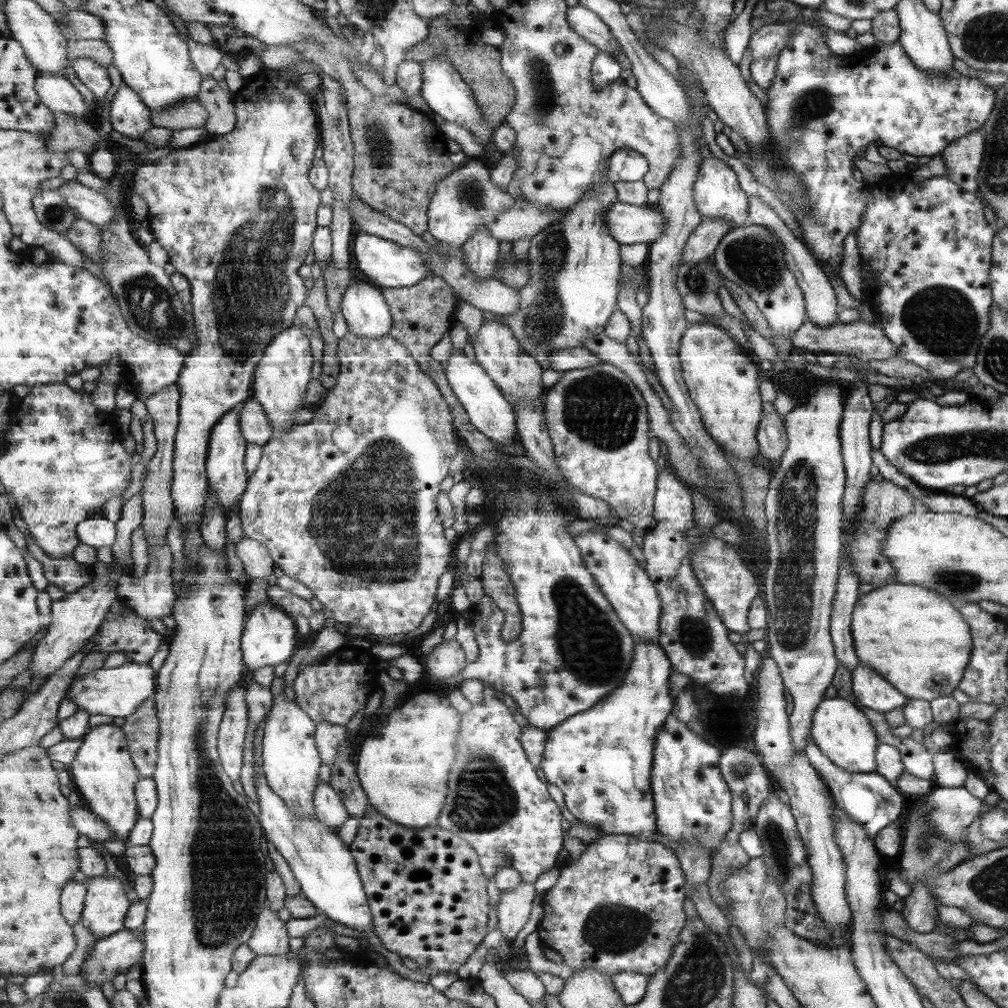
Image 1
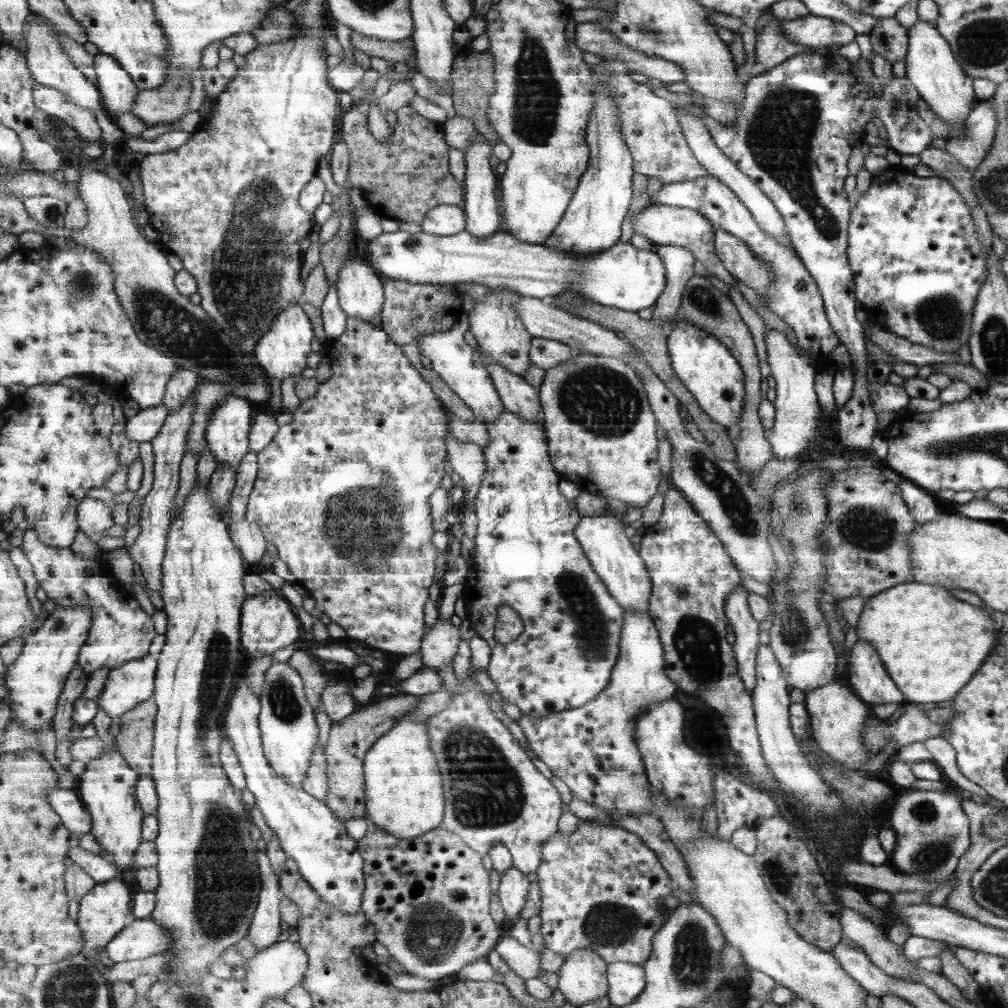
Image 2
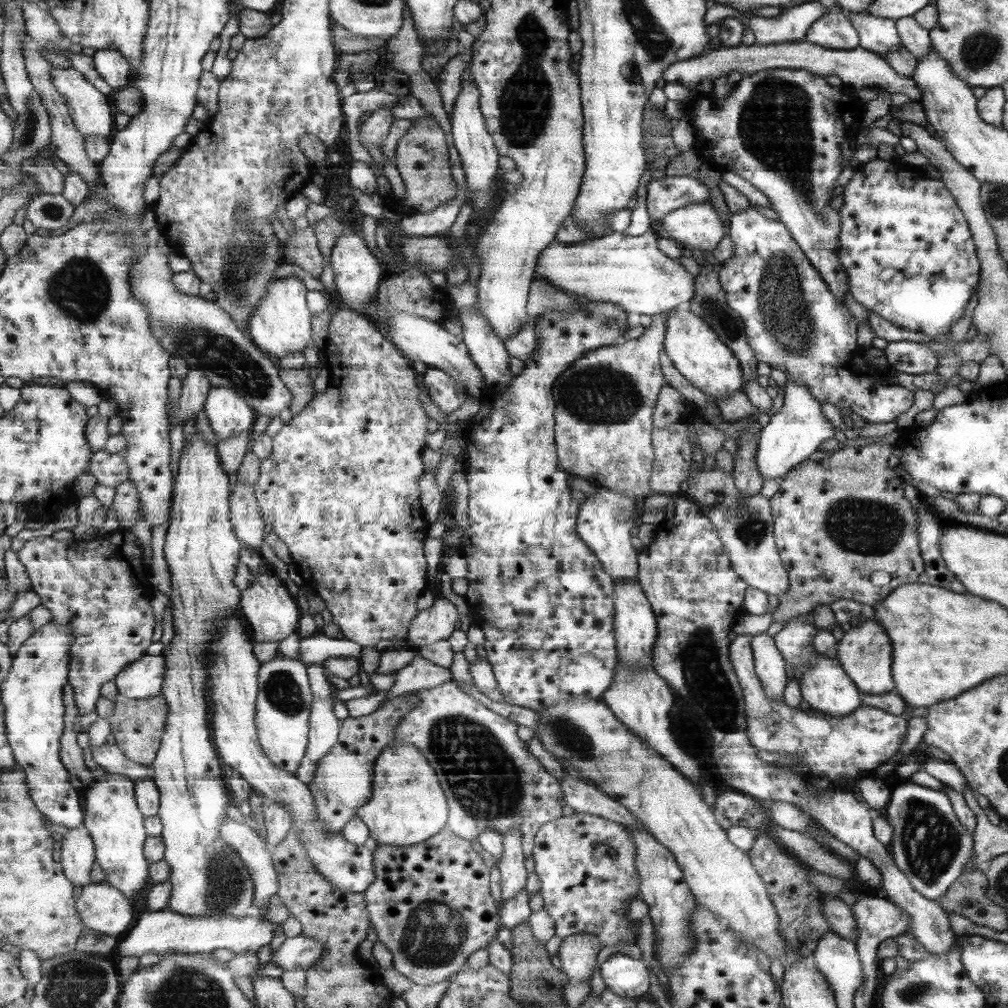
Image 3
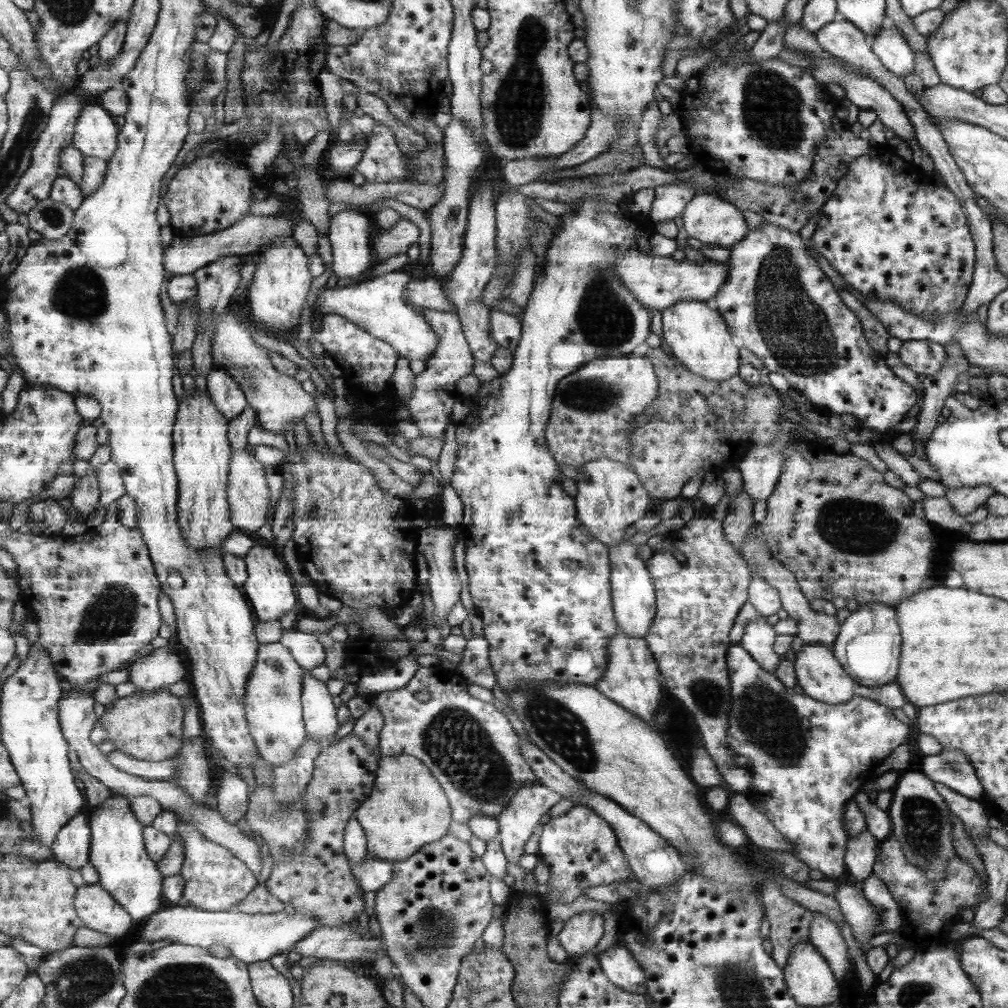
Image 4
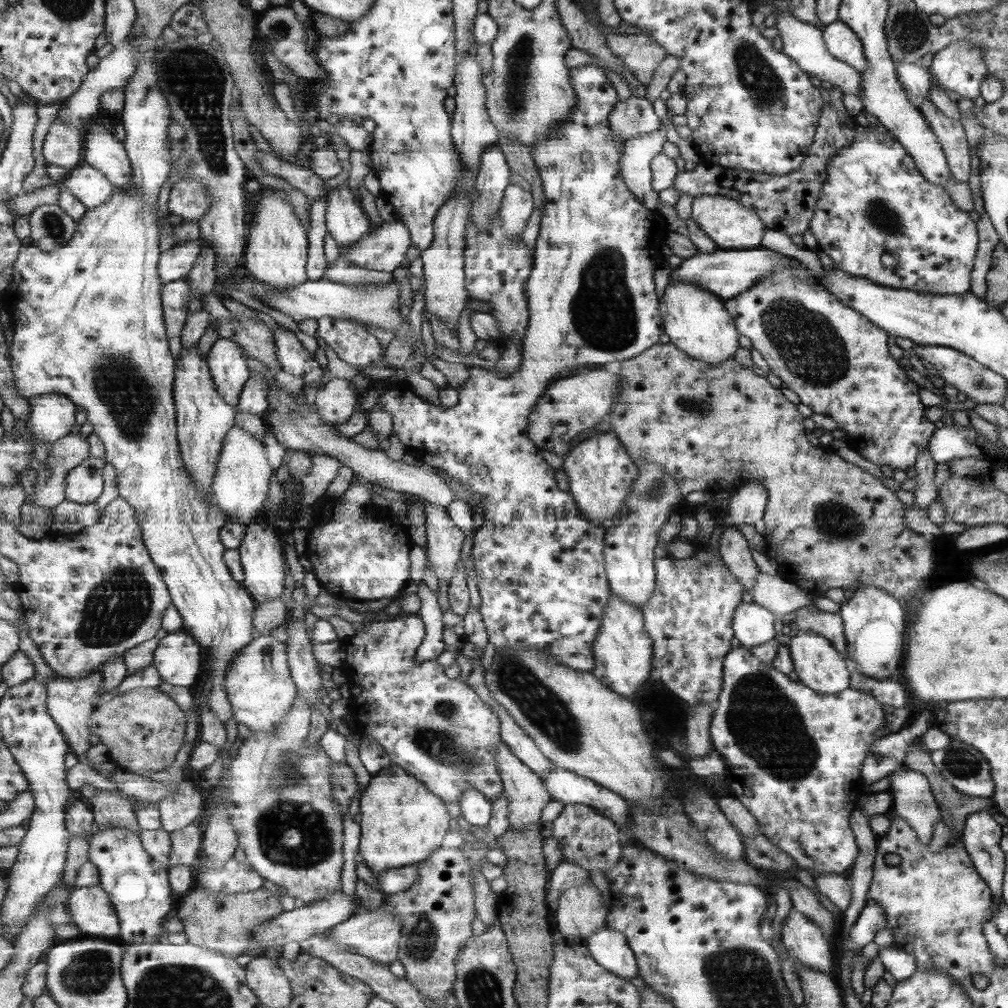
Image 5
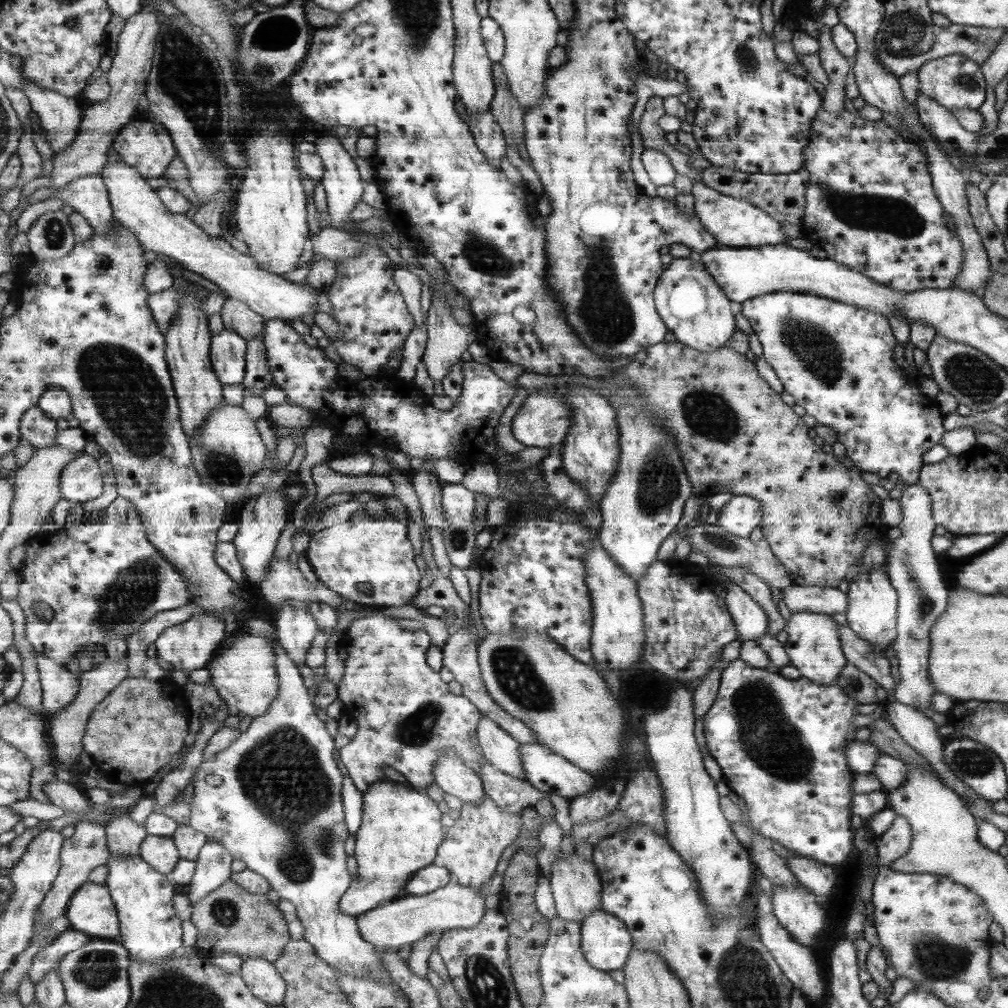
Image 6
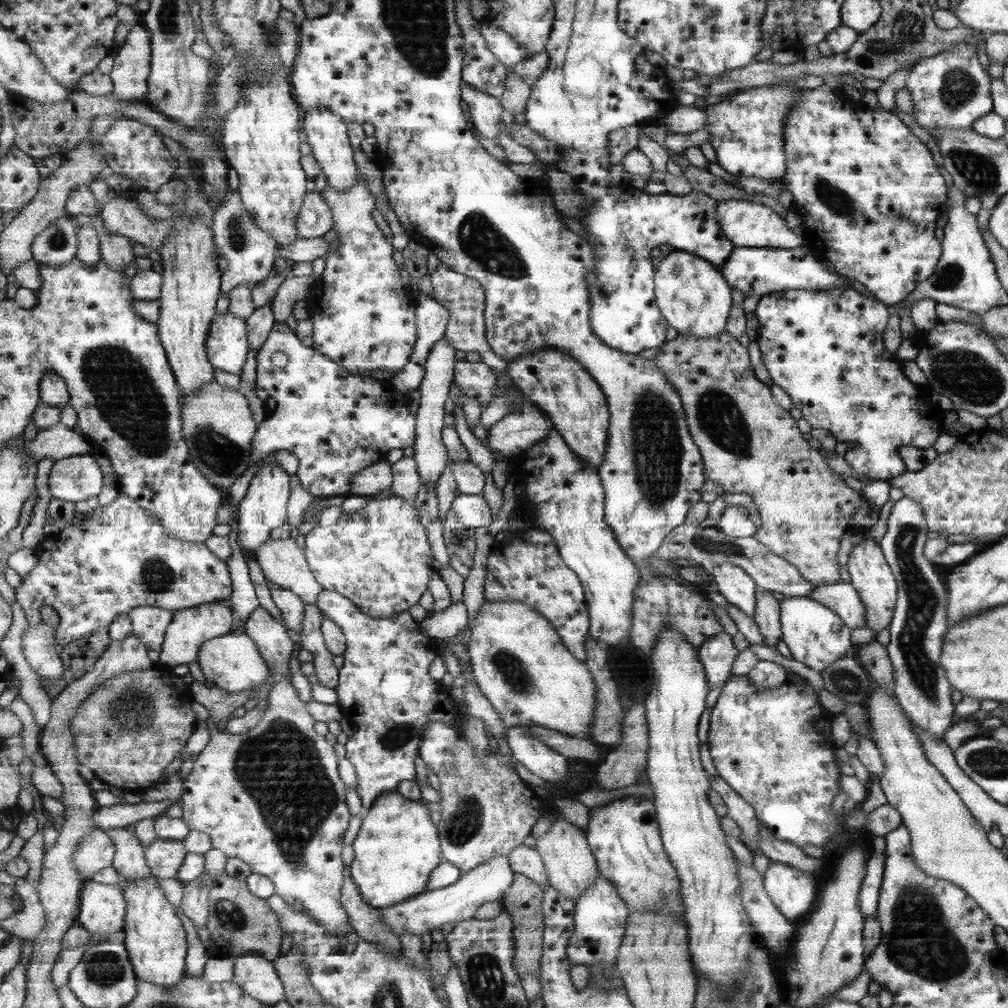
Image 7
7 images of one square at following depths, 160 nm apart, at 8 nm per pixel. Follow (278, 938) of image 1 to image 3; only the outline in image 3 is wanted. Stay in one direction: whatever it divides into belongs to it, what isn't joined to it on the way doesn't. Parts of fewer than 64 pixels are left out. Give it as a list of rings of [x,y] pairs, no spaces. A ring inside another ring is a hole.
[[[227,818],[227,823],[221,827],[222,837],[237,849],[241,858],[248,866],[256,886],[256,901],[254,912],[265,918],[269,912],[271,899],[280,889],[279,873],[267,842],[254,829],[248,828],[235,820]]]

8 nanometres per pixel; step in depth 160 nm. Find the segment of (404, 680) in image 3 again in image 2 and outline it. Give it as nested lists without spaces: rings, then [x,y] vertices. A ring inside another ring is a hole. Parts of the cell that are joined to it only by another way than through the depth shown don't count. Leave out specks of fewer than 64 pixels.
[[[347,318],[346,331],[337,339],[330,342],[331,349],[331,362],[334,365],[334,376],[327,382],[320,384],[319,392],[309,400],[301,401],[299,407],[293,412],[293,419],[290,423],[280,426],[279,432],[275,435],[274,441],[259,455],[260,471],[258,480],[255,482],[255,488],[250,494],[250,501],[247,507],[246,520],[249,522],[256,522],[263,530],[266,539],[272,542],[278,551],[278,556],[283,561],[290,572],[297,578],[299,588],[305,593],[309,594],[315,601],[315,608],[320,612],[325,612],[326,615],[339,626],[341,626],[344,632],[352,640],[359,640],[362,646],[369,649],[379,649],[386,654],[395,653],[402,655],[415,654],[415,652],[421,653],[422,640],[426,635],[425,631],[425,604],[429,602],[429,588],[435,584],[435,576],[437,576],[437,554],[439,550],[435,548],[433,544],[433,536],[435,536],[435,526],[433,522],[435,519],[432,515],[432,506],[430,503],[431,496],[435,494],[436,490],[441,488],[441,482],[445,478],[445,472],[447,472],[447,466],[445,466],[445,460],[449,458],[449,450],[447,450],[447,434],[449,434],[450,428],[450,416],[447,408],[441,402],[441,399],[435,394],[433,387],[429,384],[428,380],[413,366],[411,359],[405,354],[404,348],[393,342],[389,338],[389,334],[382,330],[381,327],[372,326],[370,323],[365,323],[359,318]]]

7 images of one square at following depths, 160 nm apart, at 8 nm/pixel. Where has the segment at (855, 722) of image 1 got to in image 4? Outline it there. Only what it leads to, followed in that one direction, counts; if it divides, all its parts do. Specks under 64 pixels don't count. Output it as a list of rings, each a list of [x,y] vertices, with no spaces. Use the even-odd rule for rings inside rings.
[[[802,643],[796,652],[794,674],[803,694],[827,705],[845,705],[855,696],[855,681],[836,661],[831,648],[816,643]]]

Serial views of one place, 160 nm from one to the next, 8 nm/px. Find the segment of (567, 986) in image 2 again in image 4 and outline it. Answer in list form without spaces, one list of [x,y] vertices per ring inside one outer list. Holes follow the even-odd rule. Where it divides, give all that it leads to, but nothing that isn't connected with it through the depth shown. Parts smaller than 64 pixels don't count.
[[[585,911],[569,918],[557,936],[568,957],[594,954],[605,934],[603,916]]]

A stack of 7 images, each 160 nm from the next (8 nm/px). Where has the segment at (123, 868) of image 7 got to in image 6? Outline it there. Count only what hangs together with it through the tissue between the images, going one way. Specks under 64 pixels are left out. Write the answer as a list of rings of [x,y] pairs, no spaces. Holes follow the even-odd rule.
[[[128,813],[115,816],[105,828],[112,854],[140,854],[143,841],[150,835],[144,824],[135,822]]]

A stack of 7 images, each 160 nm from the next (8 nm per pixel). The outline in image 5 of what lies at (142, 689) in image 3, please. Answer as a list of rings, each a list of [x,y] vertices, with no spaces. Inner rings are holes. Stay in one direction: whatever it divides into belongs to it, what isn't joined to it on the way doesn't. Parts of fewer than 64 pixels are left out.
[[[184,628],[179,632],[168,633],[159,640],[154,650],[151,665],[158,671],[162,682],[189,688],[202,679],[204,660],[202,646]]]

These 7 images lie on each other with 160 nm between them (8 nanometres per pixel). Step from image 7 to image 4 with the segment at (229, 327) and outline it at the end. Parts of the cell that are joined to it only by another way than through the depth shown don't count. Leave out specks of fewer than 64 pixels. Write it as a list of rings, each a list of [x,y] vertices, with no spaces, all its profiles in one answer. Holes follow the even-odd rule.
[[[214,368],[207,376],[207,391],[229,422],[241,416],[245,408],[248,408],[248,398],[239,383],[224,370]]]

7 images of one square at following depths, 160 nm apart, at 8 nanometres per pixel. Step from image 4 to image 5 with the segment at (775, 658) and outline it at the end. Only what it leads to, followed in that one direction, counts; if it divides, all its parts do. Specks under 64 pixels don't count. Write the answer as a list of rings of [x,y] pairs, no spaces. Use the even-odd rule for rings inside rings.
[[[754,602],[740,603],[734,610],[733,630],[739,644],[745,650],[752,650],[774,637],[775,616]]]

